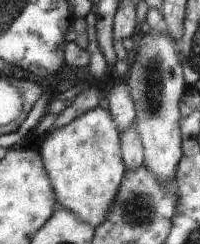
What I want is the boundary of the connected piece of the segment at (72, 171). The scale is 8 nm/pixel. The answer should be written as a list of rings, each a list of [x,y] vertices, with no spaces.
[[[98,105],[64,127],[46,132],[39,153],[54,189],[57,206],[72,211],[84,223],[98,227],[102,219],[106,219],[110,203],[114,203],[114,195],[127,171],[122,161],[121,132],[112,113]]]

